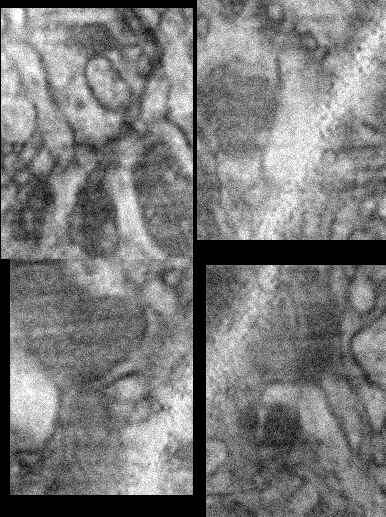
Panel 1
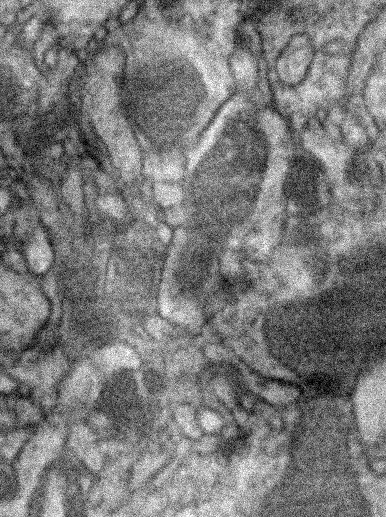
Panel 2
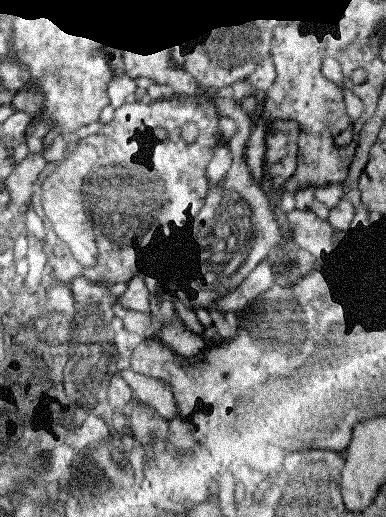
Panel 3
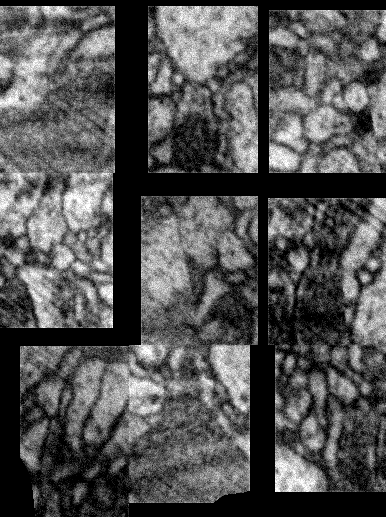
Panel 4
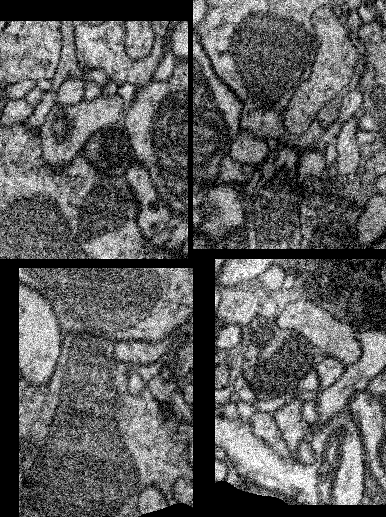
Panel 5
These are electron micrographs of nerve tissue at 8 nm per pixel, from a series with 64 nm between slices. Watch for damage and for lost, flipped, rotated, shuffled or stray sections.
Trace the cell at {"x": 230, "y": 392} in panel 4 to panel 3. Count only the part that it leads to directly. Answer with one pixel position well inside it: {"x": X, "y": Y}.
{"x": 376, "y": 450}

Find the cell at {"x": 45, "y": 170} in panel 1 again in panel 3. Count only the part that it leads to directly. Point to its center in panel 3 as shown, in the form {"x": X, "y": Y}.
{"x": 341, "y": 216}

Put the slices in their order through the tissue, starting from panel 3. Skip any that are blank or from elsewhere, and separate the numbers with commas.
3, 5, 2, 1, 4

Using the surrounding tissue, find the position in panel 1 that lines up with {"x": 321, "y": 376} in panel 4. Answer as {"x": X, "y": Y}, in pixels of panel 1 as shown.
{"x": 336, "y": 218}

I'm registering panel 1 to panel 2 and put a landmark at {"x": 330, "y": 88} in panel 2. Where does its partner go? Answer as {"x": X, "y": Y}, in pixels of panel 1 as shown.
{"x": 69, "y": 110}

